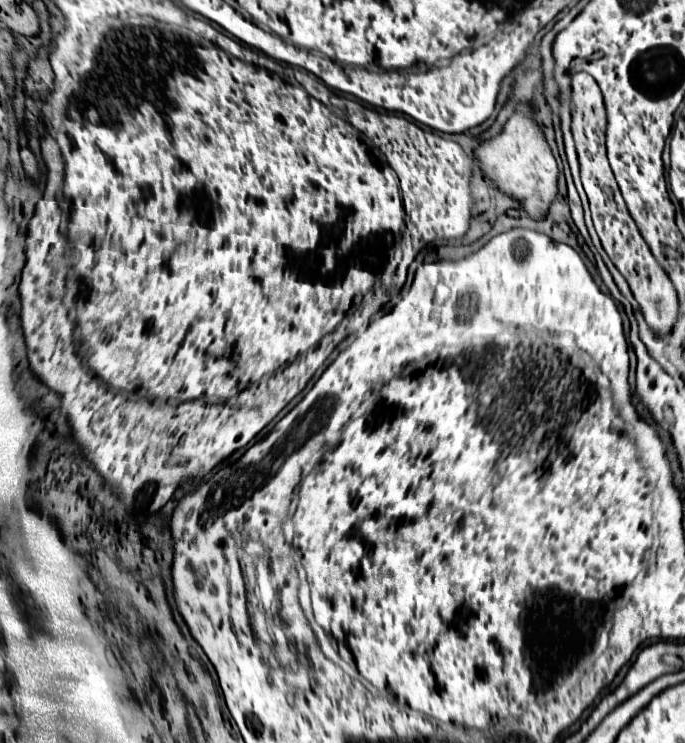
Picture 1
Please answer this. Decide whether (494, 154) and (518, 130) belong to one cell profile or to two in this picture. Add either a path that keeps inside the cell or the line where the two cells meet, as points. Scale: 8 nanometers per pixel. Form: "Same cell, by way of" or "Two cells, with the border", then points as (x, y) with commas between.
Same cell, by way of (508, 143)

